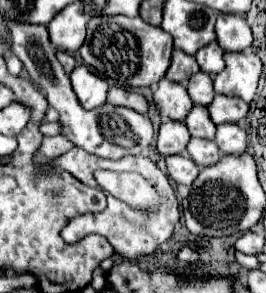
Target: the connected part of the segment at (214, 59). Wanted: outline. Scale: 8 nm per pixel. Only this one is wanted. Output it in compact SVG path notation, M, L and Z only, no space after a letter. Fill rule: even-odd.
M210 42L208 46L202 46L196 52L196 60L198 60L202 72L216 76L224 68L224 50L218 46L218 42Z

